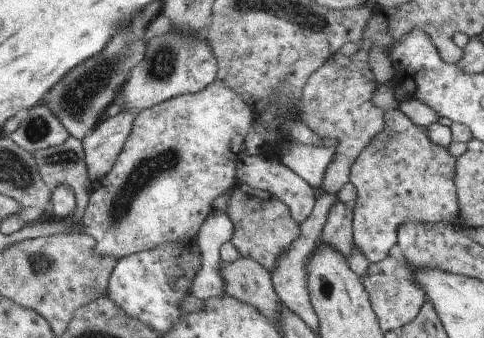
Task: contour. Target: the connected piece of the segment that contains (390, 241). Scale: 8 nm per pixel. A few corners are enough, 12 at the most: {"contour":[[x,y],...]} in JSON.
{"contour":[[397,106],[351,169],[355,244],[460,218],[458,157]]}

